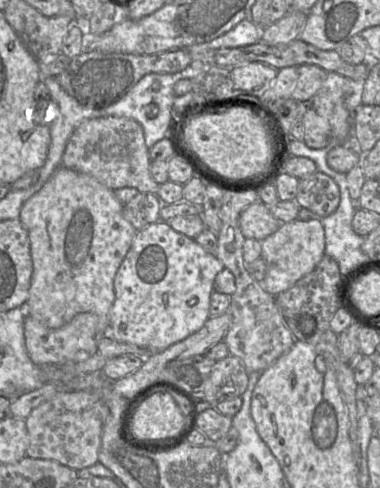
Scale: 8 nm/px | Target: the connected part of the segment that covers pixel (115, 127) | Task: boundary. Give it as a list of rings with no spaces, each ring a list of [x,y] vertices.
[[[98,117],[84,120],[71,134],[61,160],[61,166],[89,175],[111,190],[135,188],[140,193],[157,194],[160,185],[150,173],[150,149],[146,146],[142,126],[133,119],[124,117]]]

